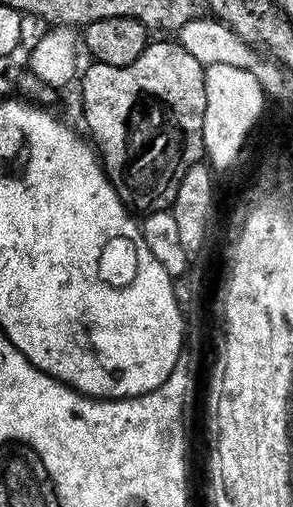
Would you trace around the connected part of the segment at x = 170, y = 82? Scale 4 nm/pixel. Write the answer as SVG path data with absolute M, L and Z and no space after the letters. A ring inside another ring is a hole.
M159 39L156 45L155 42L148 44L141 59L129 67L109 67L98 63L92 66L83 77L83 113L95 136L94 144L101 154L111 184L119 192L124 205L135 211L140 209L143 215L170 210L178 199L179 185L188 170L205 153L203 109L207 105L207 69L193 59L183 45L171 39Z

